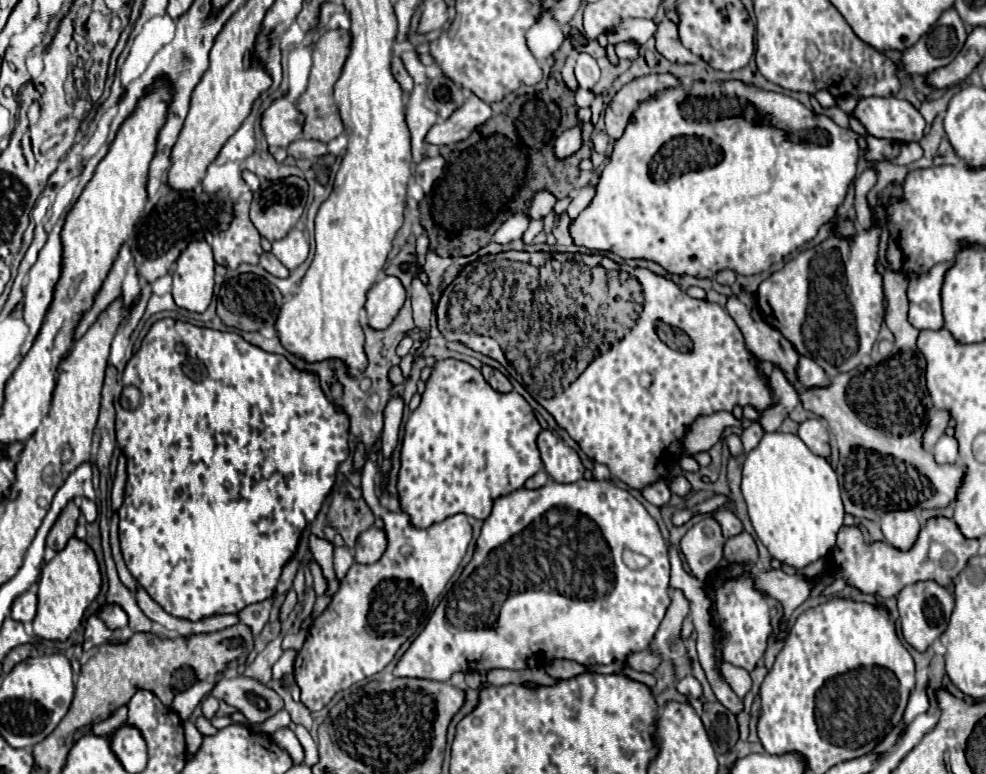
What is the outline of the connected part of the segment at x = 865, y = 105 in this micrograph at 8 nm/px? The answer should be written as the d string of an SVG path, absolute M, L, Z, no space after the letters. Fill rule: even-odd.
M892 96L862 98L854 110L854 116L866 126L868 134L900 144L920 142L926 126L924 118L910 102Z

